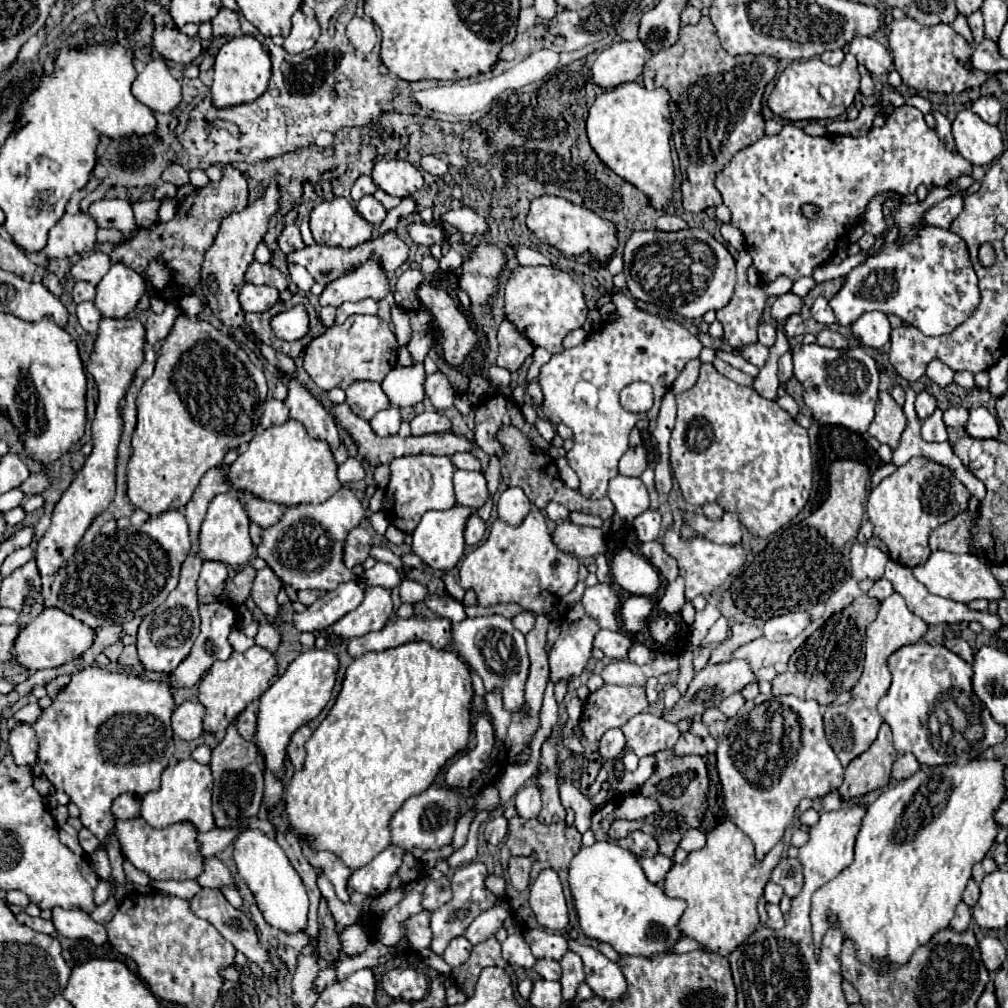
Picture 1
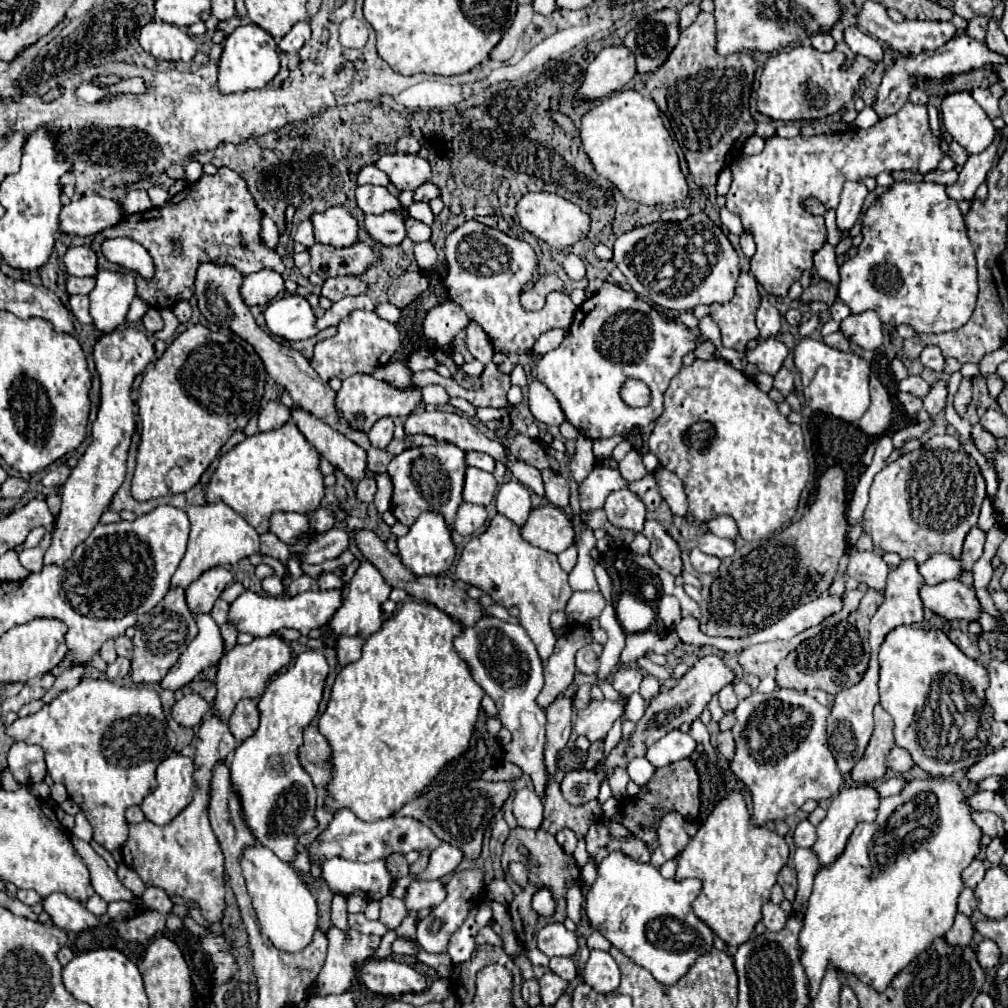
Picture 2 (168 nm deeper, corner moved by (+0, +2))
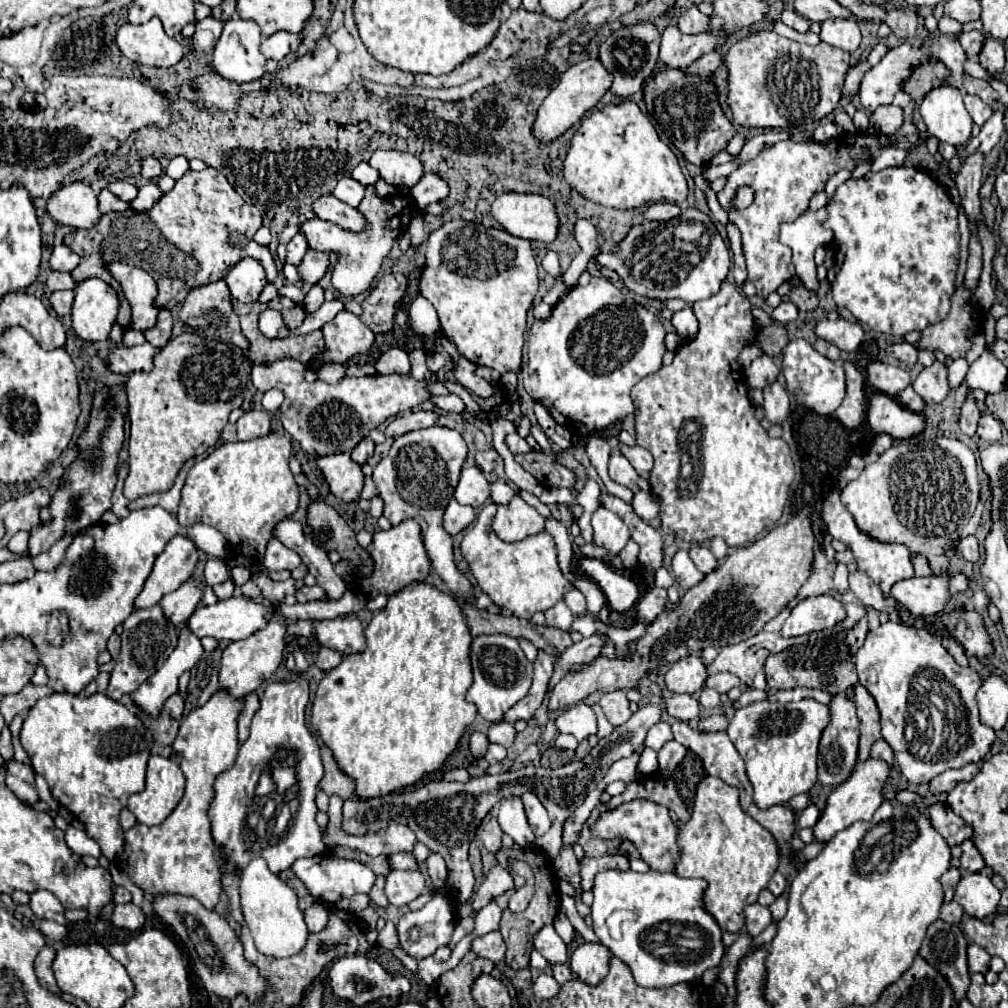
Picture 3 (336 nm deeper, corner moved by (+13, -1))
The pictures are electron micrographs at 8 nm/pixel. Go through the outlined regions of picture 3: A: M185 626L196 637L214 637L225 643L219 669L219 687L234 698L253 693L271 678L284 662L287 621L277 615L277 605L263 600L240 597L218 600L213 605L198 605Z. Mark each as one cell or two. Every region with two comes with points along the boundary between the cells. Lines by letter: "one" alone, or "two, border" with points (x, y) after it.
A: two, border (276, 615), (274, 614), (261, 628), (245, 638), (230, 640), (225, 643)

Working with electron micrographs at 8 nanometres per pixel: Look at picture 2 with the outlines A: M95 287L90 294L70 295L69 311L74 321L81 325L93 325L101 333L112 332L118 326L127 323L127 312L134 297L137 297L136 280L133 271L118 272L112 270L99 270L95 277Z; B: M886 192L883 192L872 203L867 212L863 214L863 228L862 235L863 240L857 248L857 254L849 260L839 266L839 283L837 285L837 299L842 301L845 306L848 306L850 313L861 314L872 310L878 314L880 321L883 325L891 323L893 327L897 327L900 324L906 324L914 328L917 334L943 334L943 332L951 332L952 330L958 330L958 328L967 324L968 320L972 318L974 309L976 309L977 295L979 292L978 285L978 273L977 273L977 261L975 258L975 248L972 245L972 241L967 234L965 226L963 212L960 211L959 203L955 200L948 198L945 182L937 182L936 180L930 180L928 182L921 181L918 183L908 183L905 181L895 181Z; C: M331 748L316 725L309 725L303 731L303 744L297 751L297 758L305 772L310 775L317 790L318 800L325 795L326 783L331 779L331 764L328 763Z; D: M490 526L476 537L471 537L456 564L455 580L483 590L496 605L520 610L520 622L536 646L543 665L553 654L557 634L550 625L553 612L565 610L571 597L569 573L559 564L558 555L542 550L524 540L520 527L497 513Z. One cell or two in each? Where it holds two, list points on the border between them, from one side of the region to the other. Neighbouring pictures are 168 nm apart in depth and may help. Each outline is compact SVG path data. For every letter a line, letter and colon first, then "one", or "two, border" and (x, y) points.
A: two, border (87, 295), (88, 313), (93, 324)
B: one
C: one
D: one

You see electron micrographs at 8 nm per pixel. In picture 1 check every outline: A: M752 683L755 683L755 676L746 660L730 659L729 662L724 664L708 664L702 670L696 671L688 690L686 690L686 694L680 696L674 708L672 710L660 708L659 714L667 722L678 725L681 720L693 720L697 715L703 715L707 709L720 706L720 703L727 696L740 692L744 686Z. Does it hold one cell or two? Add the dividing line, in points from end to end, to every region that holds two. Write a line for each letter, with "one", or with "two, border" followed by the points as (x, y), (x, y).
A: one

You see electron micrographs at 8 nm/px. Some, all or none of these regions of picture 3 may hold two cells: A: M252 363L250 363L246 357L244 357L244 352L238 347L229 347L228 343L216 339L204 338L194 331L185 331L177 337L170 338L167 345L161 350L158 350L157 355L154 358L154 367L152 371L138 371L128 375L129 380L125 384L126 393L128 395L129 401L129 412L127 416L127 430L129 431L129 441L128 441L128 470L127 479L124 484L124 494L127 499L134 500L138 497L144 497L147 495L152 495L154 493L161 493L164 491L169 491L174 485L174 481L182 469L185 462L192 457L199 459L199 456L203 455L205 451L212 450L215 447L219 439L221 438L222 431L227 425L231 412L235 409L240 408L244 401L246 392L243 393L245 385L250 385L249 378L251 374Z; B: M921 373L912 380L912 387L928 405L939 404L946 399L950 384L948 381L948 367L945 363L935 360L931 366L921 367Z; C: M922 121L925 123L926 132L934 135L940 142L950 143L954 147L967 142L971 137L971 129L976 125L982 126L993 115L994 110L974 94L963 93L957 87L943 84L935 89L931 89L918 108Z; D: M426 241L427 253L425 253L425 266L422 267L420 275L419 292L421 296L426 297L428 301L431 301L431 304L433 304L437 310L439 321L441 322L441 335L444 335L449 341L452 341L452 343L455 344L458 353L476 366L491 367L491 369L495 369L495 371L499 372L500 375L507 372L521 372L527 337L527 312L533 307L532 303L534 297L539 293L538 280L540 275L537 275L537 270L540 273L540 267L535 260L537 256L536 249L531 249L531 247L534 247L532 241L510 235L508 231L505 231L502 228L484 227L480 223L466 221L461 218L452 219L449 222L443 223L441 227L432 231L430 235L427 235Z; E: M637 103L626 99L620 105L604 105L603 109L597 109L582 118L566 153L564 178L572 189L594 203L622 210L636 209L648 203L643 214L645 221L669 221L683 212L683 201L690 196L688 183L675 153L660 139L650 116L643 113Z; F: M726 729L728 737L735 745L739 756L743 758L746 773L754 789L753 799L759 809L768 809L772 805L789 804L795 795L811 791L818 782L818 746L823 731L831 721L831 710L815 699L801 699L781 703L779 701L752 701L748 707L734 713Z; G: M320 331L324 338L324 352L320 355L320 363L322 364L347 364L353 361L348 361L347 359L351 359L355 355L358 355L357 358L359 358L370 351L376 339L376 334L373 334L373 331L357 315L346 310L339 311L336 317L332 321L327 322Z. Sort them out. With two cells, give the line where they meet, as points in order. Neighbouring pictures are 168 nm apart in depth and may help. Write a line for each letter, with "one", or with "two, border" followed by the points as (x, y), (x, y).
A: one
B: one
C: two, border (964, 93), (964, 106), (974, 122)
D: one
E: two, border (649, 204), (652, 201), (671, 201), (681, 206)
F: one
G: one

